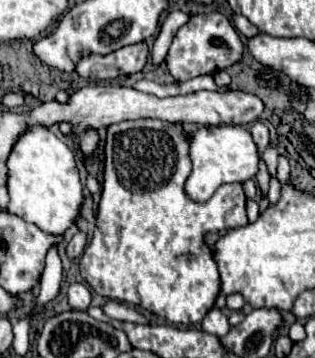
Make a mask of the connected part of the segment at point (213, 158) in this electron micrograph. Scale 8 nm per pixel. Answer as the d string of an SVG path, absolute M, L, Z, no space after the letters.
M215 126L215 128L197 128L189 134L189 154L191 154L192 172L185 183L185 192L189 198L205 202L213 192L227 182L245 182L257 174L259 154L251 134L241 126Z

